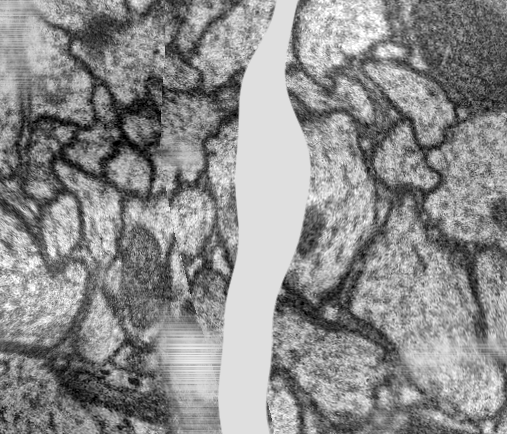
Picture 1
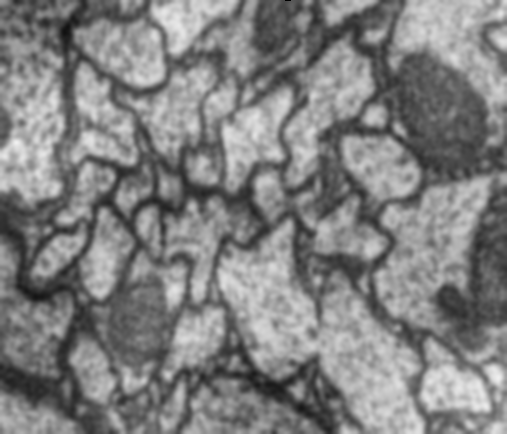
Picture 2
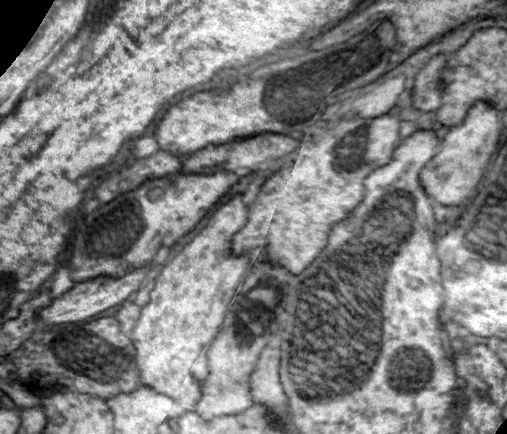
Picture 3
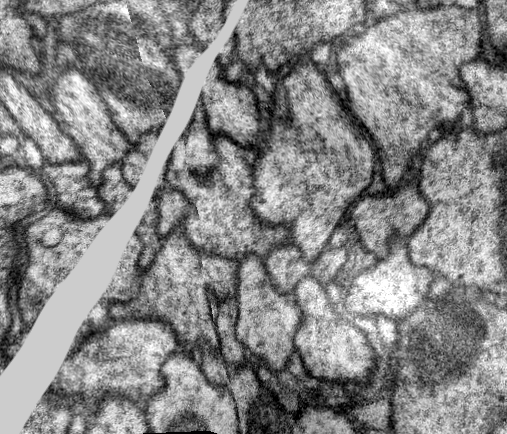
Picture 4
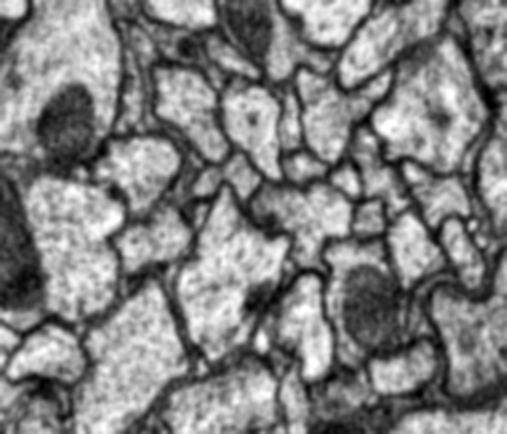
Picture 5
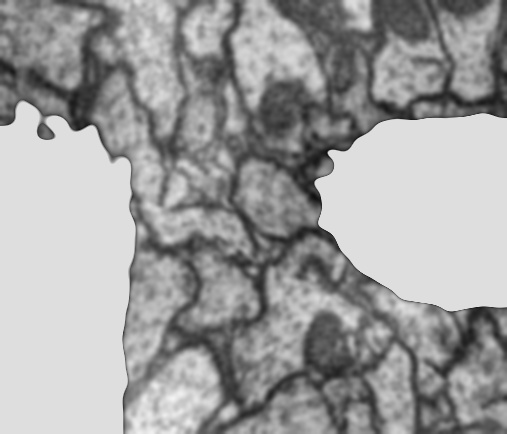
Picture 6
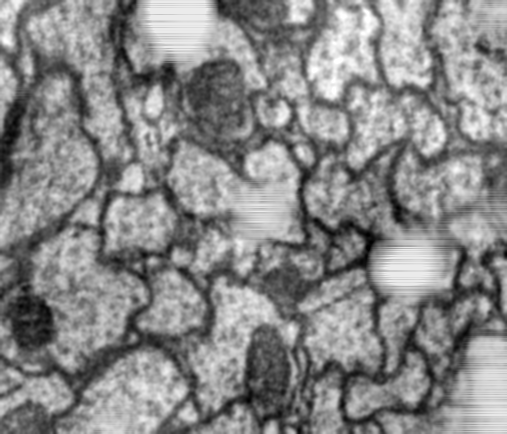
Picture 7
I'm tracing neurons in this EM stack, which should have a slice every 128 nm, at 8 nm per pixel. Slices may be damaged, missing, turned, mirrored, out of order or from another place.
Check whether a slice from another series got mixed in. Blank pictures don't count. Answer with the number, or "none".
3

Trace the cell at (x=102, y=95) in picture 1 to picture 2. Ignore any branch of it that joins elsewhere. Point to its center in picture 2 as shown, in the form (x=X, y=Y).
(x=135, y=188)

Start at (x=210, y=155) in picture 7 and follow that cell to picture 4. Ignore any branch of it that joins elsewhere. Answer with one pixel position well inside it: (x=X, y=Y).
(x=329, y=349)

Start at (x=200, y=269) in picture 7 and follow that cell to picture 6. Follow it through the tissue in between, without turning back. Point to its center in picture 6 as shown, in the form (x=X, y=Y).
(x=313, y=247)

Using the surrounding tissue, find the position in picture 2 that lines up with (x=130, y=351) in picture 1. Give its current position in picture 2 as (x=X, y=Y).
(x=128, y=379)

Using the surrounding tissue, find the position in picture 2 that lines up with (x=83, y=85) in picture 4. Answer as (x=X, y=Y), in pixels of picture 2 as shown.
(x=99, y=305)

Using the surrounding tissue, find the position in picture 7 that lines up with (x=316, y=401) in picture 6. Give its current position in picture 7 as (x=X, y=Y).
(x=256, y=421)

